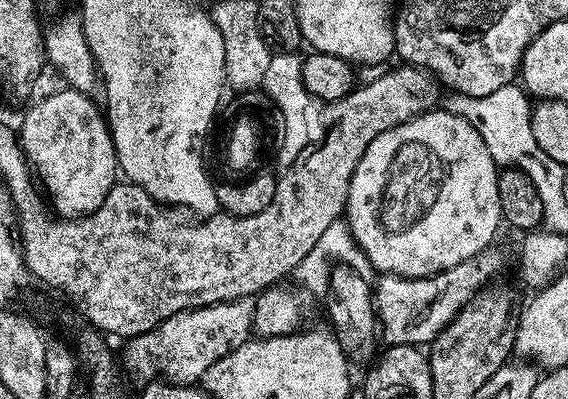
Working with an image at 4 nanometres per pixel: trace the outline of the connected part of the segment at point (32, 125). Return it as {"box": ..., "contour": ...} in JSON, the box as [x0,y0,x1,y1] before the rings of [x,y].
{"box":[19,87,119,219],"contour":[[[61,87],[58,93],[53,93],[50,97],[43,98],[38,105],[31,106],[21,121],[21,129],[19,128],[21,152],[24,153],[25,160],[35,174],[40,188],[47,194],[48,204],[53,206],[60,201],[77,201],[77,205],[62,207],[60,216],[65,219],[80,219],[94,213],[115,187],[116,181],[113,180],[119,177],[113,136],[109,134],[109,126],[102,110],[98,106],[97,109],[93,106],[91,98],[92,96],[80,93],[77,89]]]}

